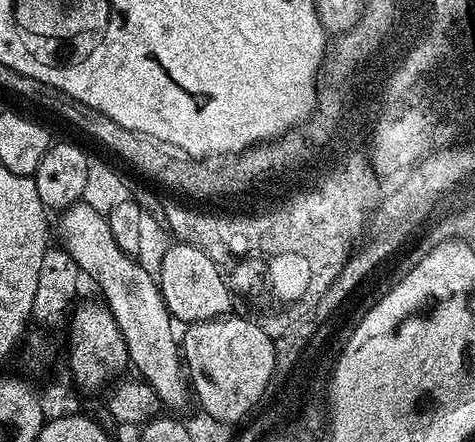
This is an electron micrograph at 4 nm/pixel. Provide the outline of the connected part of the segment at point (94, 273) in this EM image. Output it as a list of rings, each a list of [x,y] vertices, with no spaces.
[[[79,202],[65,209],[61,216],[58,224],[61,245],[75,260],[79,271],[98,284],[106,307],[124,334],[130,364],[140,372],[141,379],[150,385],[165,407],[182,405],[186,400],[186,390],[188,394],[188,384],[184,379],[176,334],[174,336],[172,332],[174,322],[163,302],[157,279],[122,251],[112,236],[107,217],[92,206]]]

